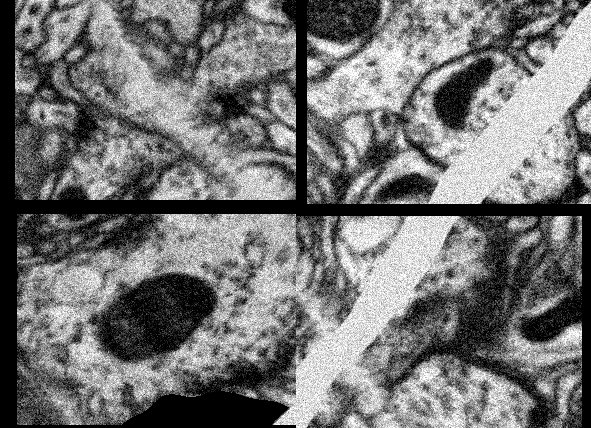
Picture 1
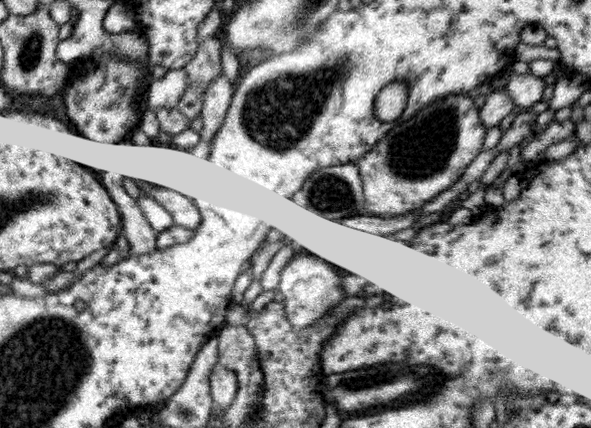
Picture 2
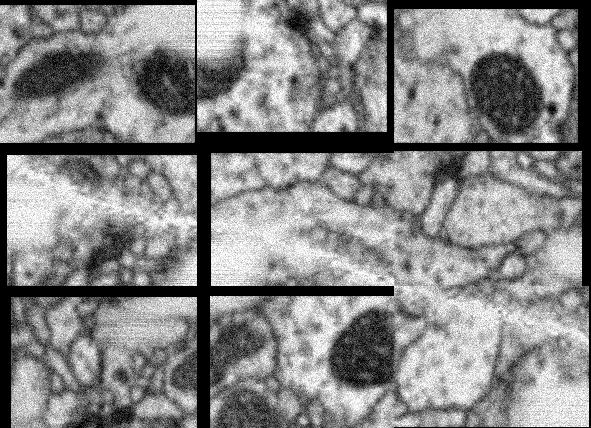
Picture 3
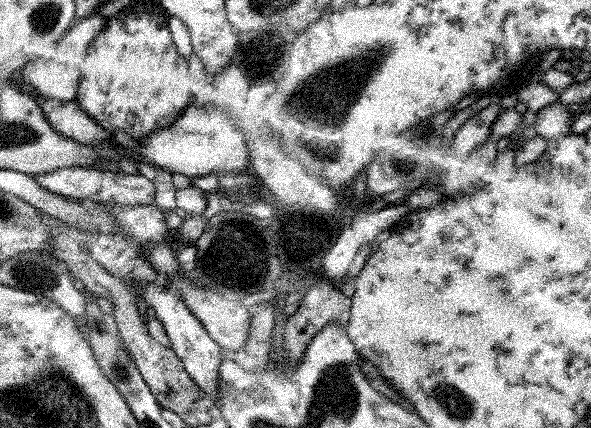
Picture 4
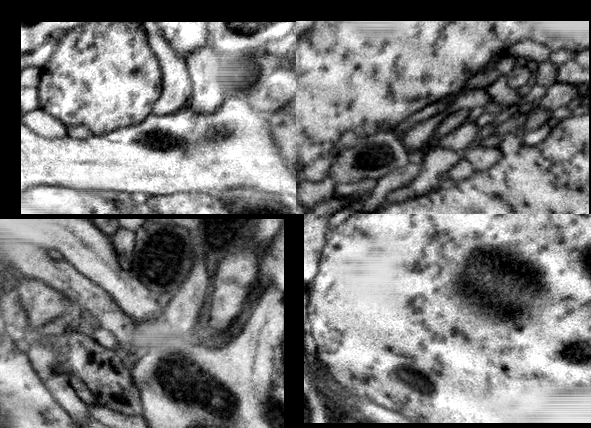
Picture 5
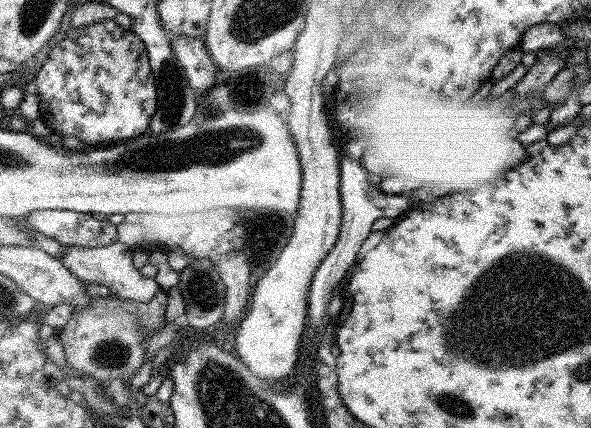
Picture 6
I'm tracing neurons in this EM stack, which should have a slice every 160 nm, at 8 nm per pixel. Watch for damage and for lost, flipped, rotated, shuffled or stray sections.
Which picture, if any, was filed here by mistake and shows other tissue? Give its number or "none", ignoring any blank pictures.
3

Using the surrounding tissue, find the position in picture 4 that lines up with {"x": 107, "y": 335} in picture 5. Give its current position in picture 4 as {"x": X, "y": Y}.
{"x": 174, "y": 340}

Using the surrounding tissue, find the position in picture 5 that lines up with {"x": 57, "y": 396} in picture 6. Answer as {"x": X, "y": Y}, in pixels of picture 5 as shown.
{"x": 9, "y": 358}

